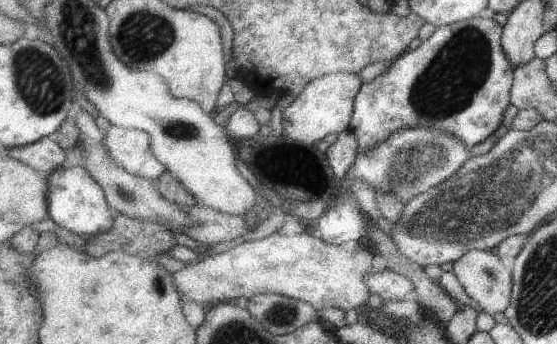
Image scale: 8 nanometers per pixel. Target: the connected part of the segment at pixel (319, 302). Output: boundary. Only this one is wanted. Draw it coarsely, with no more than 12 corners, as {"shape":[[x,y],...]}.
{"shape":[[310,226],[174,272],[182,299],[282,294],[355,310],[372,251]]}

